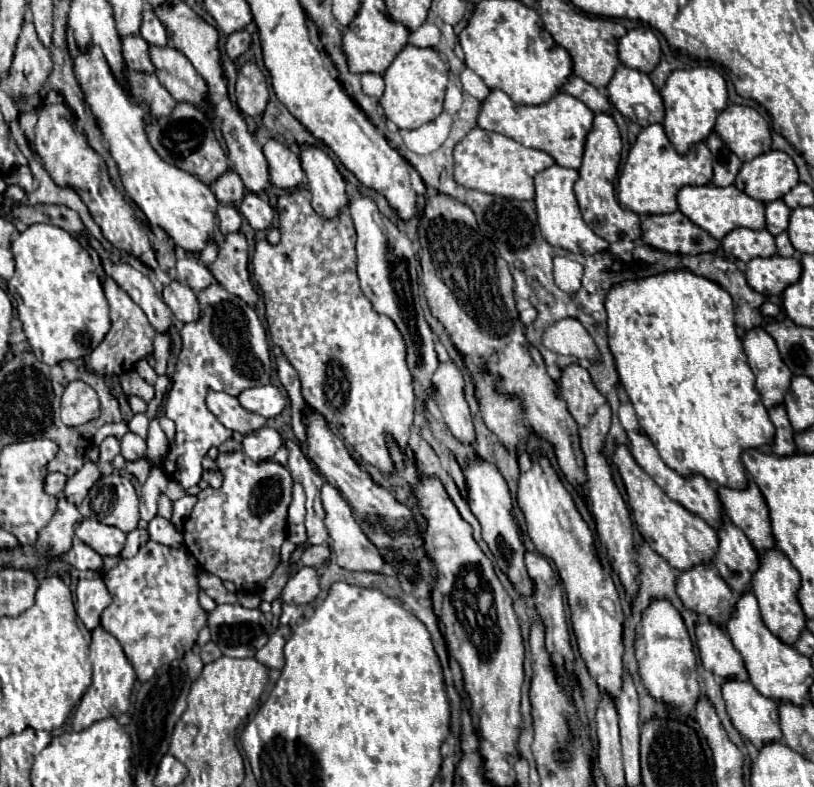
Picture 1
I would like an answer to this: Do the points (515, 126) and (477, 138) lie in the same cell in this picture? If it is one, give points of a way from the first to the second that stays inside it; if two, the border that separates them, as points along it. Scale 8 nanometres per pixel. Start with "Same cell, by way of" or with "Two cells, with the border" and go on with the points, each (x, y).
Two cells, with the border (477, 127), (508, 136), (527, 148), (542, 150), (549, 154), (549, 156), (552, 156), (556, 163)

